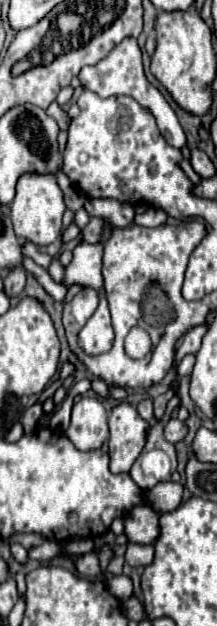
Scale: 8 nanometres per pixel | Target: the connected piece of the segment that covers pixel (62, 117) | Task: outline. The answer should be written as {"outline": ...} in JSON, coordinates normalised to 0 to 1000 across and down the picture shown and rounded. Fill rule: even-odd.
{"outline":[[[240,163],[230,169],[221,169],[221,176],[212,176],[212,182],[221,185],[240,185],[258,195],[267,195],[267,201],[286,204],[286,208],[313,208],[313,198],[323,198],[323,188],[313,188],[313,182],[267,169],[267,163]]]}

